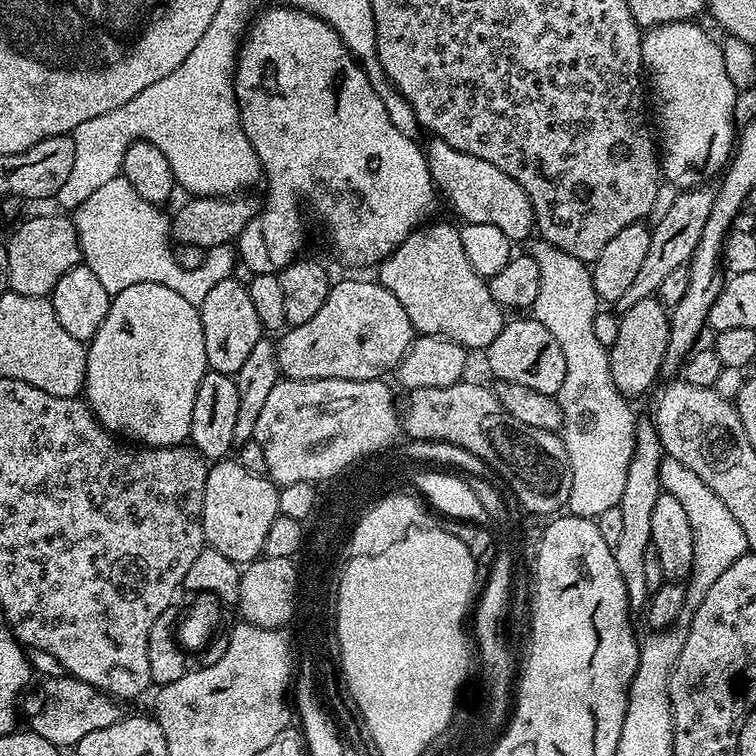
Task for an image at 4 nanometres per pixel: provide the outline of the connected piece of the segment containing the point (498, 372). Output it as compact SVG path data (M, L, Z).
M535 318L528 320L509 319L504 329L494 338L494 342L486 350L488 368L496 375L497 381L518 382L522 386L530 386L530 390L542 390L542 394L556 396L562 386L562 378L566 378L566 358L562 358L562 346Z

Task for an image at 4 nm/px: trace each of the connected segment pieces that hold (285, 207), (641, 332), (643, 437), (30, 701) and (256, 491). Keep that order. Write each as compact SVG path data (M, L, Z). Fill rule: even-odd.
M287 6L268 8L264 13L262 12L251 21L250 27L239 45L234 75L236 98L240 101L240 121L244 127L246 138L250 138L250 146L254 146L254 150L258 154L262 176L266 184L268 180L268 201L262 204L256 216L246 226L246 230L242 230L238 241L239 259L242 261L243 267L245 264L249 268L249 273L280 273L286 265L291 264L301 255L300 247L304 244L304 216L300 213L300 204L308 203L324 219L325 226L332 231L332 244L336 247L337 254L346 263L364 264L367 260L373 260L373 262L384 260L414 229L425 223L424 215L431 210L436 196L438 200L438 189L432 183L425 149L421 145L419 148L413 137L402 134L402 130L398 130L398 126L394 126L394 122L390 122L390 114L386 114L386 106L382 106L382 98L378 98L368 73L364 70L363 63L353 57L348 47L342 42L342 38L338 38L338 34L326 21L311 16L309 12L302 12L299 8Z
M647 296L645 300L634 302L634 306L619 317L616 337L612 344L610 340L608 348L608 365L614 386L625 398L640 395L655 382L656 375L661 375L670 336L669 315L669 309L656 296Z
M640 422L636 425L636 445L632 451L632 461L626 470L626 486L622 486L622 498L619 506L623 515L623 535L619 536L617 545L612 546L614 562L618 562L618 574L622 574L622 582L626 586L629 609L643 609L647 605L650 589L646 586L646 554L652 548L652 535L650 534L650 518L658 511L656 504L662 497L660 487L660 462L662 449L660 447L660 435L656 433L656 425L651 422Z
M65 674L60 677L45 677L39 682L41 684L36 690L31 689L23 695L22 710L28 716L29 729L42 734L46 742L61 750L71 749L82 738L86 738L86 734L94 734L94 730L113 725L122 718L121 705L113 697L80 679Z
M232 458L215 461L206 478L206 498L202 506L202 526L207 547L226 554L235 564L247 566L264 551L266 534L279 510L280 488L267 476L250 474L242 470Z

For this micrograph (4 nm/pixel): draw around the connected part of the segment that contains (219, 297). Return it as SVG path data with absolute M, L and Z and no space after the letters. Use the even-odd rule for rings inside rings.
M233 278L226 282L218 282L210 294L199 304L200 321L202 322L202 334L206 338L206 358L211 371L221 372L227 376L235 377L238 370L242 370L242 362L254 350L254 346L262 338L262 329L258 322L258 313L254 311L254 306L250 303L250 294L243 283L239 284L239 279Z

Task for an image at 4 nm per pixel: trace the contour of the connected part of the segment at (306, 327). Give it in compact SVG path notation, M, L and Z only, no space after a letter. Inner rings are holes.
M375 279L340 280L329 287L322 310L310 322L291 325L279 339L275 346L281 377L379 380L387 377L387 372L389 375L406 354L414 339L414 329L410 318L406 318L406 310L402 310L402 302Z

